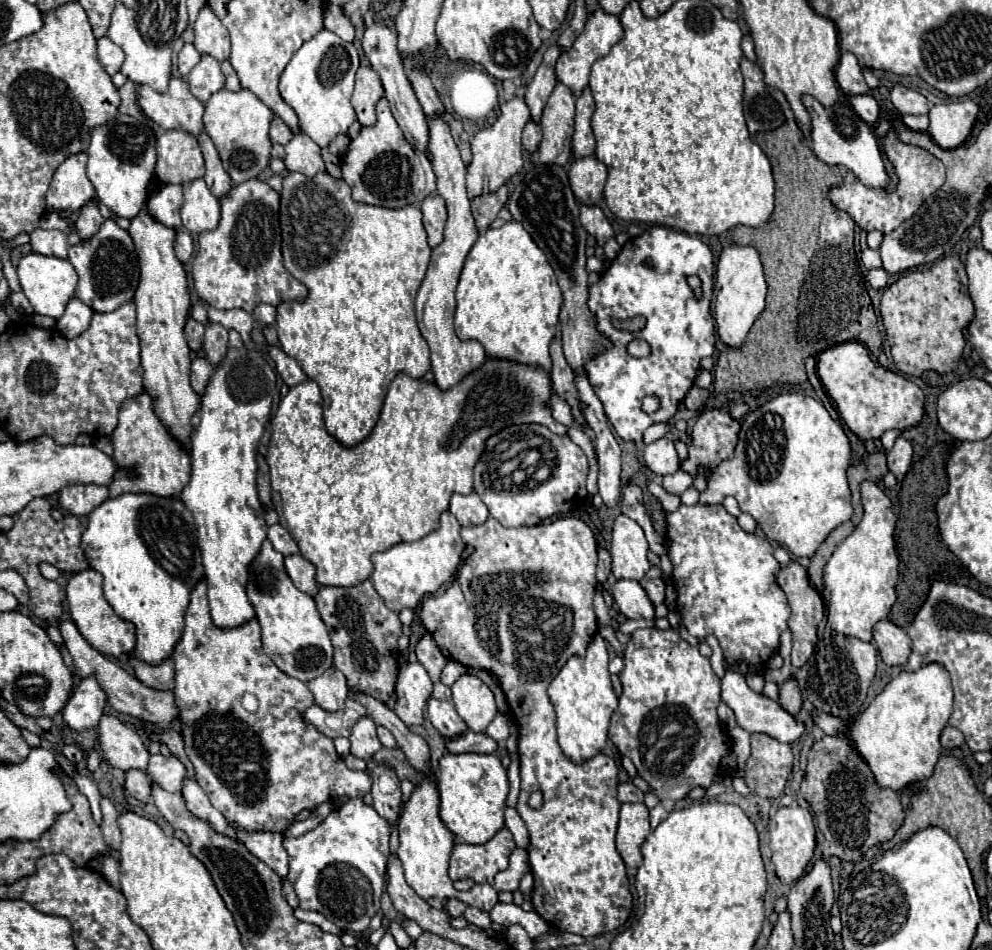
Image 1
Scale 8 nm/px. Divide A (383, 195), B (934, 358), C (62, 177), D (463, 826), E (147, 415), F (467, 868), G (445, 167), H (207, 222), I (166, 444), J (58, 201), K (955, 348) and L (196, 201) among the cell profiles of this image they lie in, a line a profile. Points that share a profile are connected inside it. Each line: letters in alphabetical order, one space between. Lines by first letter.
A
B K
C J
D
E I
F
G
H L

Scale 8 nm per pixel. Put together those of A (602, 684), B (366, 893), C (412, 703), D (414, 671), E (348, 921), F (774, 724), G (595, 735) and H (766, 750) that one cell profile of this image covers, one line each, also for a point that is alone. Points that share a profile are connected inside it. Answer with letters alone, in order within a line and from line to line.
A G
B E
C D
F
H

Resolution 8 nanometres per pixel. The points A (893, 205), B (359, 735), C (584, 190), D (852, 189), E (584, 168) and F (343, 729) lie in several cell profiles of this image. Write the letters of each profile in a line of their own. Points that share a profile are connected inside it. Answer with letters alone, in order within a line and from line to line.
A D
B
C E
F

